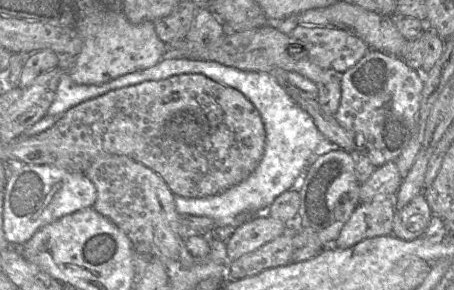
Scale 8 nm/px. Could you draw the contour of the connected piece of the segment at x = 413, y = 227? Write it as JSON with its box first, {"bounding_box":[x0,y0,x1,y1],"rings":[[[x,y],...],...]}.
{"bounding_box":[392,194,433,241],"rings":[[[423,194],[414,197],[395,213],[392,235],[411,241],[424,235],[433,212]]]}

